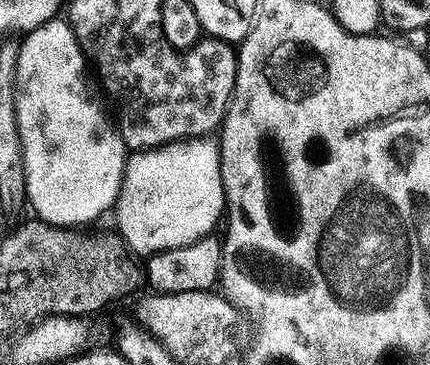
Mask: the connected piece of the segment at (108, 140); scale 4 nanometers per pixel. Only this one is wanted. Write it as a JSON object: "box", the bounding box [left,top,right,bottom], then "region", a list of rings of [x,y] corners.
{"box":[16,18,126,229],"region":[[[63,18],[46,21],[41,27],[27,32],[20,43],[17,61],[16,103],[18,129],[21,133],[25,161],[25,189],[31,214],[52,227],[76,229],[79,223],[92,223],[99,215],[113,210],[124,180],[126,148],[115,122],[104,119],[104,111],[88,88],[84,76],[84,50]]]}

